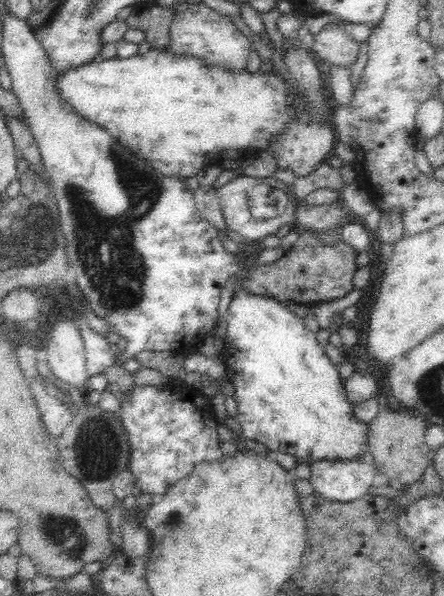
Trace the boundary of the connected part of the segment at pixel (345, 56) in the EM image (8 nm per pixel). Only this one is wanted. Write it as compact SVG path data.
M325 24L314 36L312 49L321 62L350 66L357 60L359 43L337 24Z

